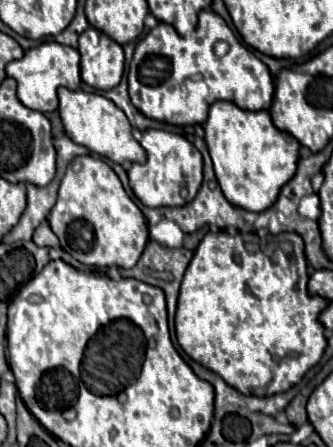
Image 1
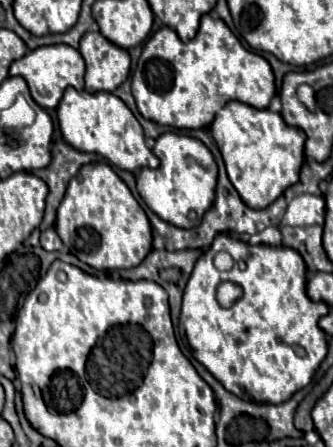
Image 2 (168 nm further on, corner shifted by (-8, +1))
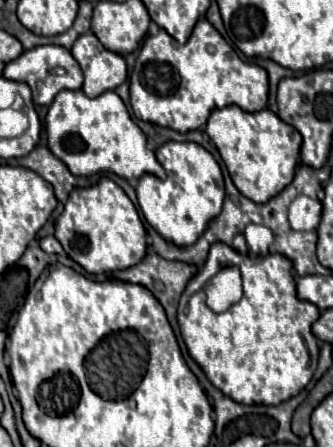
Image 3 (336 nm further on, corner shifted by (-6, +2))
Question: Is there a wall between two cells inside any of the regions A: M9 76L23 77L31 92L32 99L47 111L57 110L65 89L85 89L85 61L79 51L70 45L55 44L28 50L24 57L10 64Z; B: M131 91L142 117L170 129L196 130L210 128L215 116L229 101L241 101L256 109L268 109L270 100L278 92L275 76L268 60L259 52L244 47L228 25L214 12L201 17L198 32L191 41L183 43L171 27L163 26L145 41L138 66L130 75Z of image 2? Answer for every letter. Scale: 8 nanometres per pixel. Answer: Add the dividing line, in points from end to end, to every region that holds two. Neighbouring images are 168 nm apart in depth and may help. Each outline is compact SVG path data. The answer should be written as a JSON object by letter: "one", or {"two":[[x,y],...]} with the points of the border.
{"A":"one","B":"one"}

